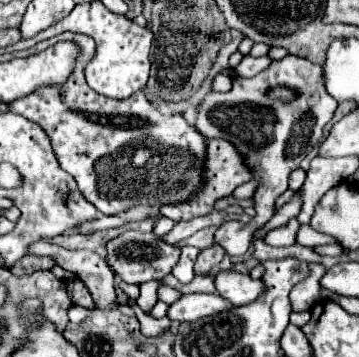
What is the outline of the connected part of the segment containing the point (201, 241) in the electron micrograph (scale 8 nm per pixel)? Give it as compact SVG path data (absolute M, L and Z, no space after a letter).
M208 227L208 229L202 229L198 233L194 233L190 239L186 239L184 243L186 245L194 245L198 249L204 249L208 245L212 245L212 237L214 237L214 227Z

